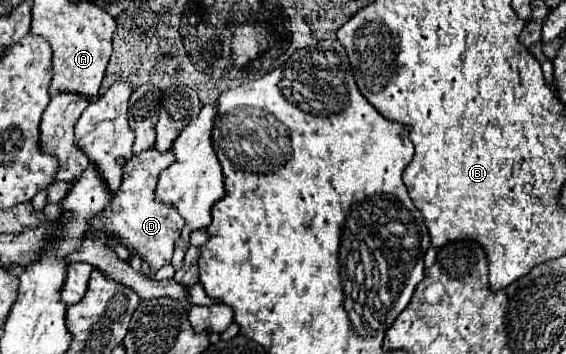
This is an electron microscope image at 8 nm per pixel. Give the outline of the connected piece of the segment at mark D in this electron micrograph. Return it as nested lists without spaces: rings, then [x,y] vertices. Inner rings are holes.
[[[150,147],[150,151],[142,151],[142,155],[134,155],[132,159],[126,159],[124,173],[122,173],[122,185],[110,205],[92,217],[90,225],[100,231],[114,233],[122,243],[130,247],[130,257],[140,257],[150,273],[156,273],[160,267],[168,265],[172,259],[172,247],[186,223],[182,223],[182,217],[170,203],[158,203],[154,199],[158,175],[162,169],[166,169],[170,163],[174,163],[174,151],[158,151],[156,147]]]

